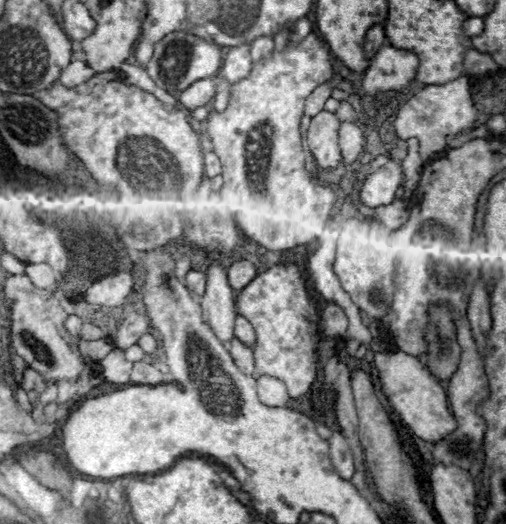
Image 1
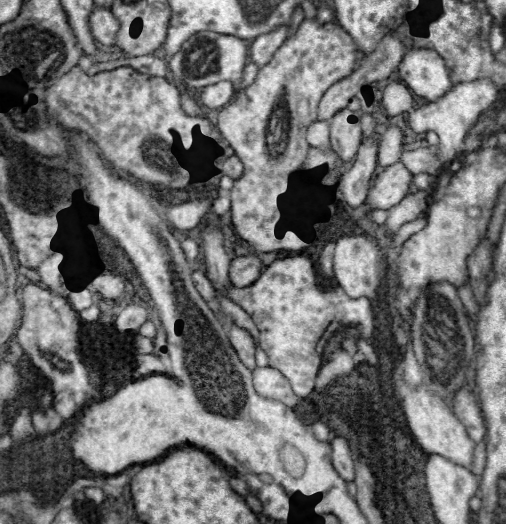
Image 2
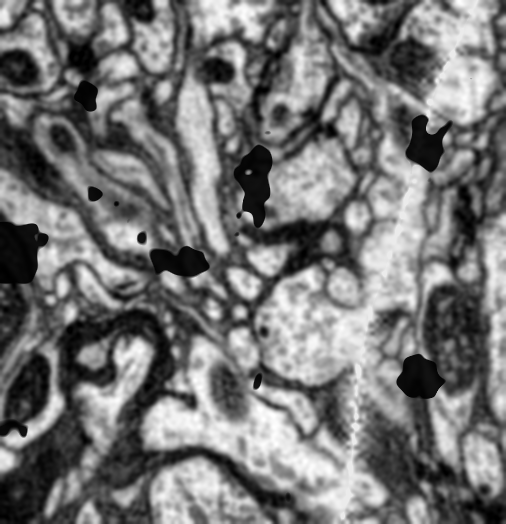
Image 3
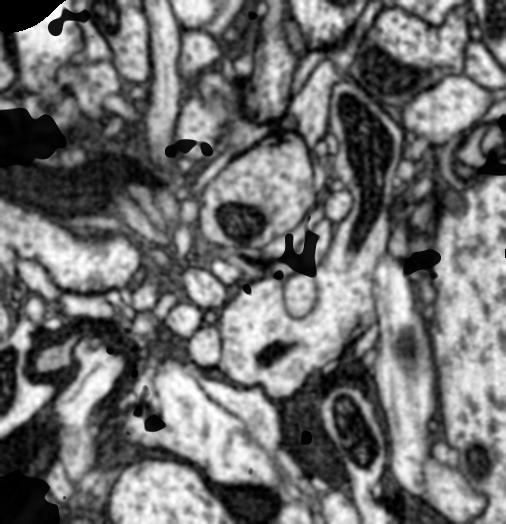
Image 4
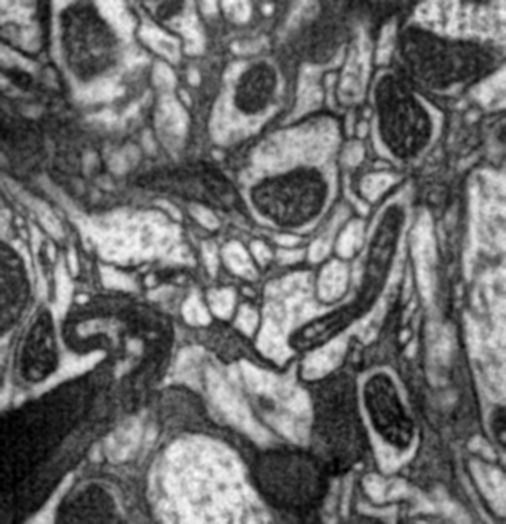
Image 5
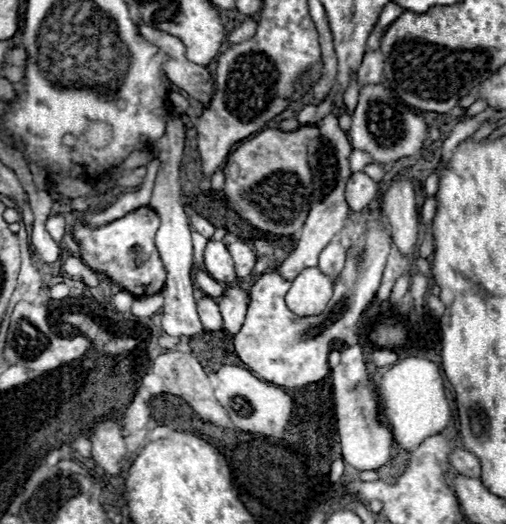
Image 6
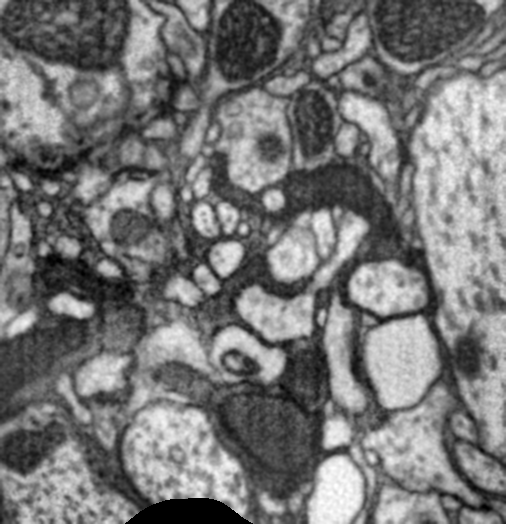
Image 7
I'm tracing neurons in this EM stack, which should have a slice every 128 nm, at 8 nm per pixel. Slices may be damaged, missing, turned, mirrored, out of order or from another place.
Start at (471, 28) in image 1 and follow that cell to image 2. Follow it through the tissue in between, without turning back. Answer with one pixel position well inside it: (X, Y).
(496, 37)

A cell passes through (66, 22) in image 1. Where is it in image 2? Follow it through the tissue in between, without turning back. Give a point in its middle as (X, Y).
(103, 24)

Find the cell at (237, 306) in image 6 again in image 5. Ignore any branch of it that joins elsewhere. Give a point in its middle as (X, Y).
(247, 319)

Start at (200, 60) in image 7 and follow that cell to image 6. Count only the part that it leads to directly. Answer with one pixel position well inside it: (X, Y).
(195, 79)

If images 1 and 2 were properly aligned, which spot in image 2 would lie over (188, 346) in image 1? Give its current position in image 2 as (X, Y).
(188, 342)

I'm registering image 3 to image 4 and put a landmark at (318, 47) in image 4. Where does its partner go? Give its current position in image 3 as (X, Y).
(354, 39)

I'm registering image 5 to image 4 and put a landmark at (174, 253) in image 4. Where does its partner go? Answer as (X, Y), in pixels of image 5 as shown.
(210, 229)

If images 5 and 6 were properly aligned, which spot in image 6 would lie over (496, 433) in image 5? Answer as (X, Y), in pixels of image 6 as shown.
(471, 442)

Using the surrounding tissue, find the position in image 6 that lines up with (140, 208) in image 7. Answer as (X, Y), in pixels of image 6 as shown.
(153, 250)

